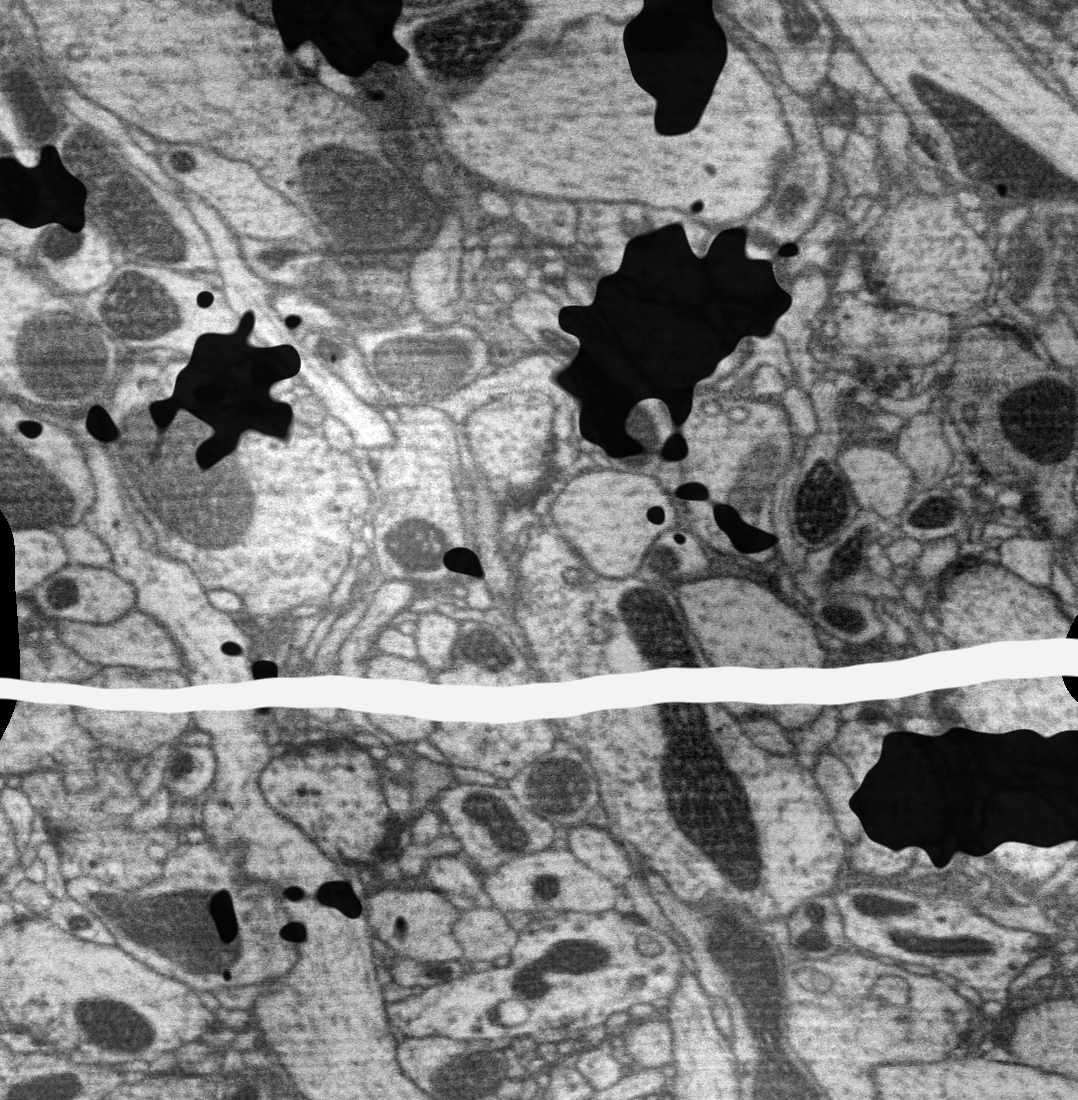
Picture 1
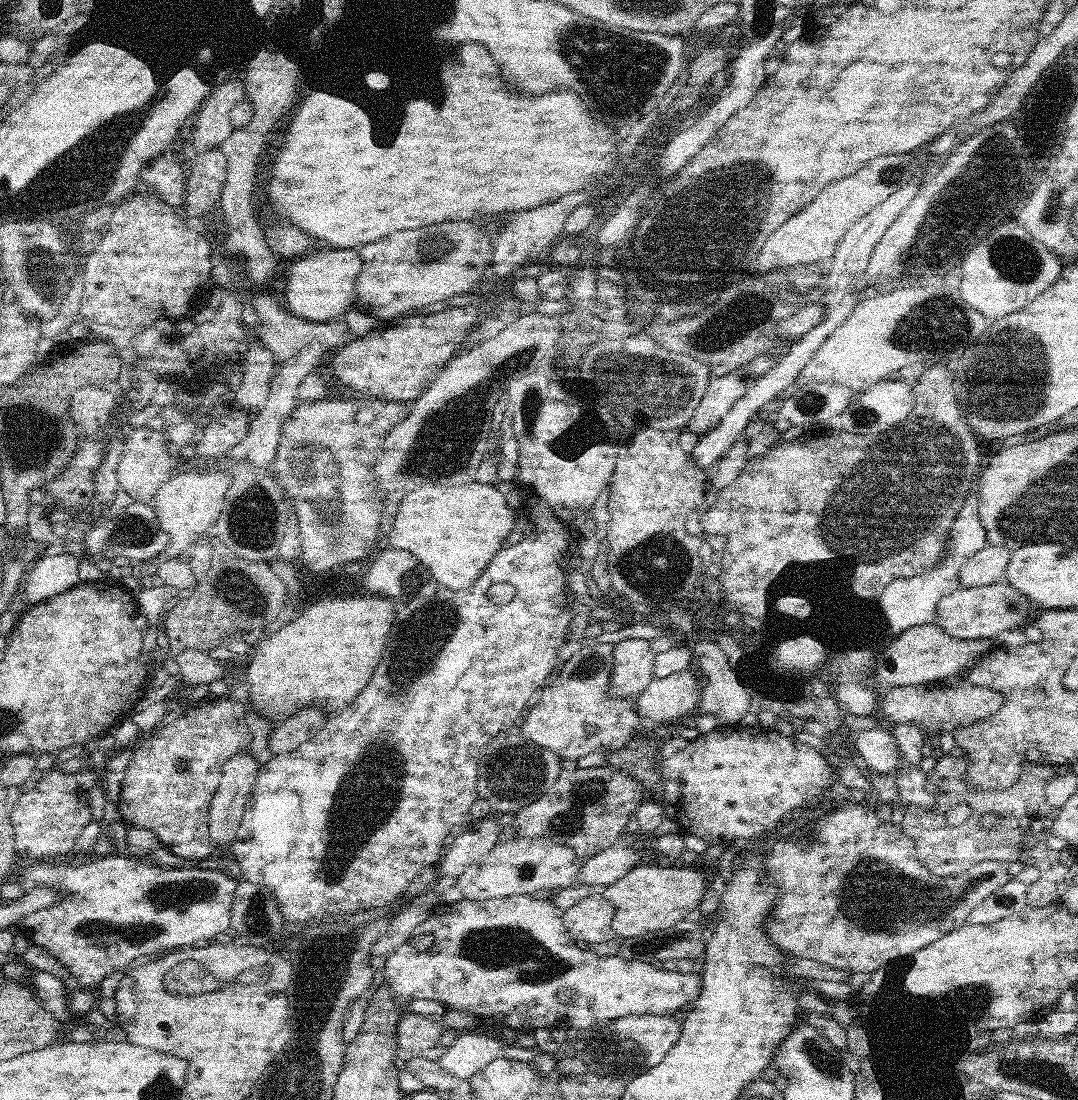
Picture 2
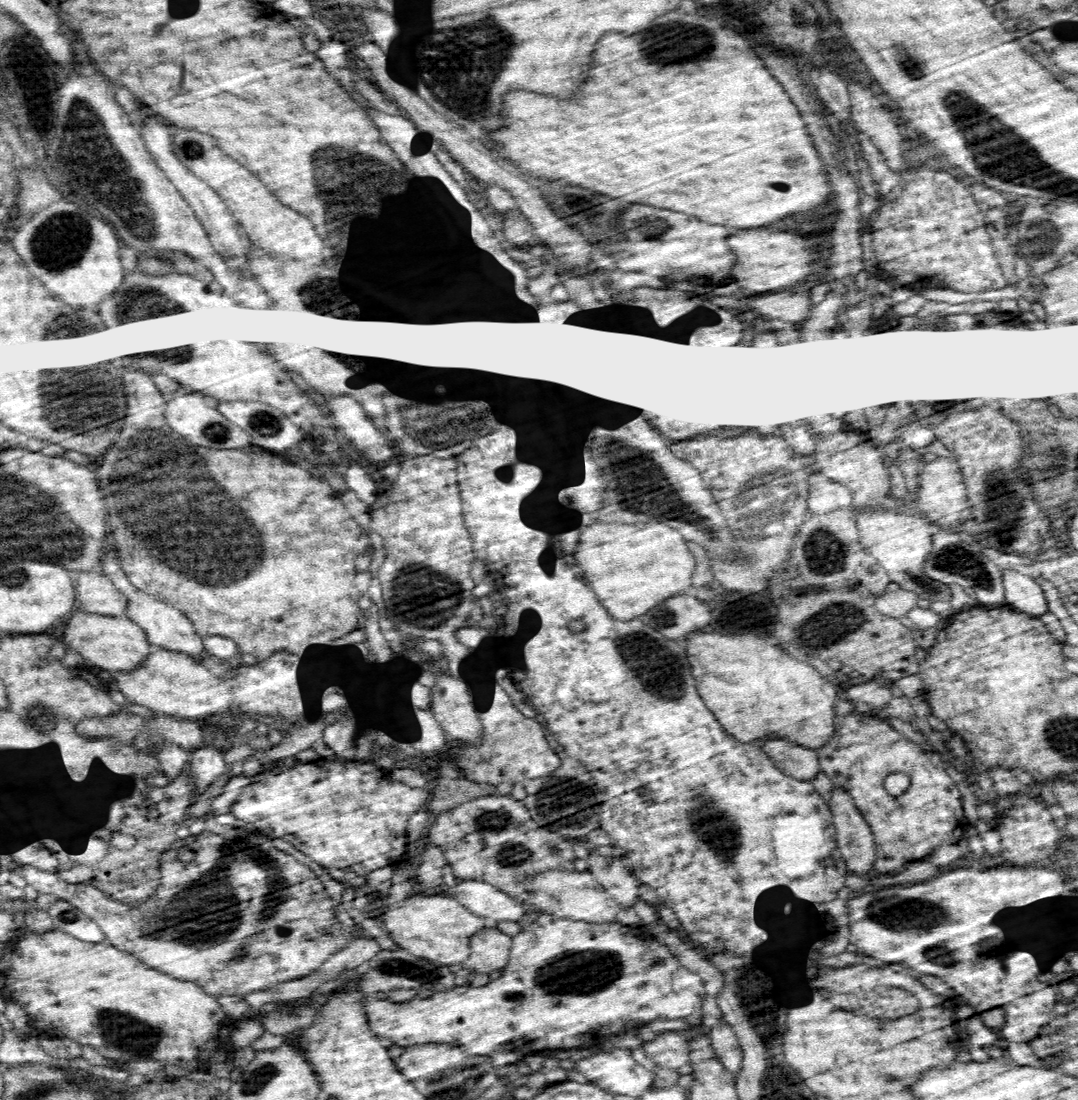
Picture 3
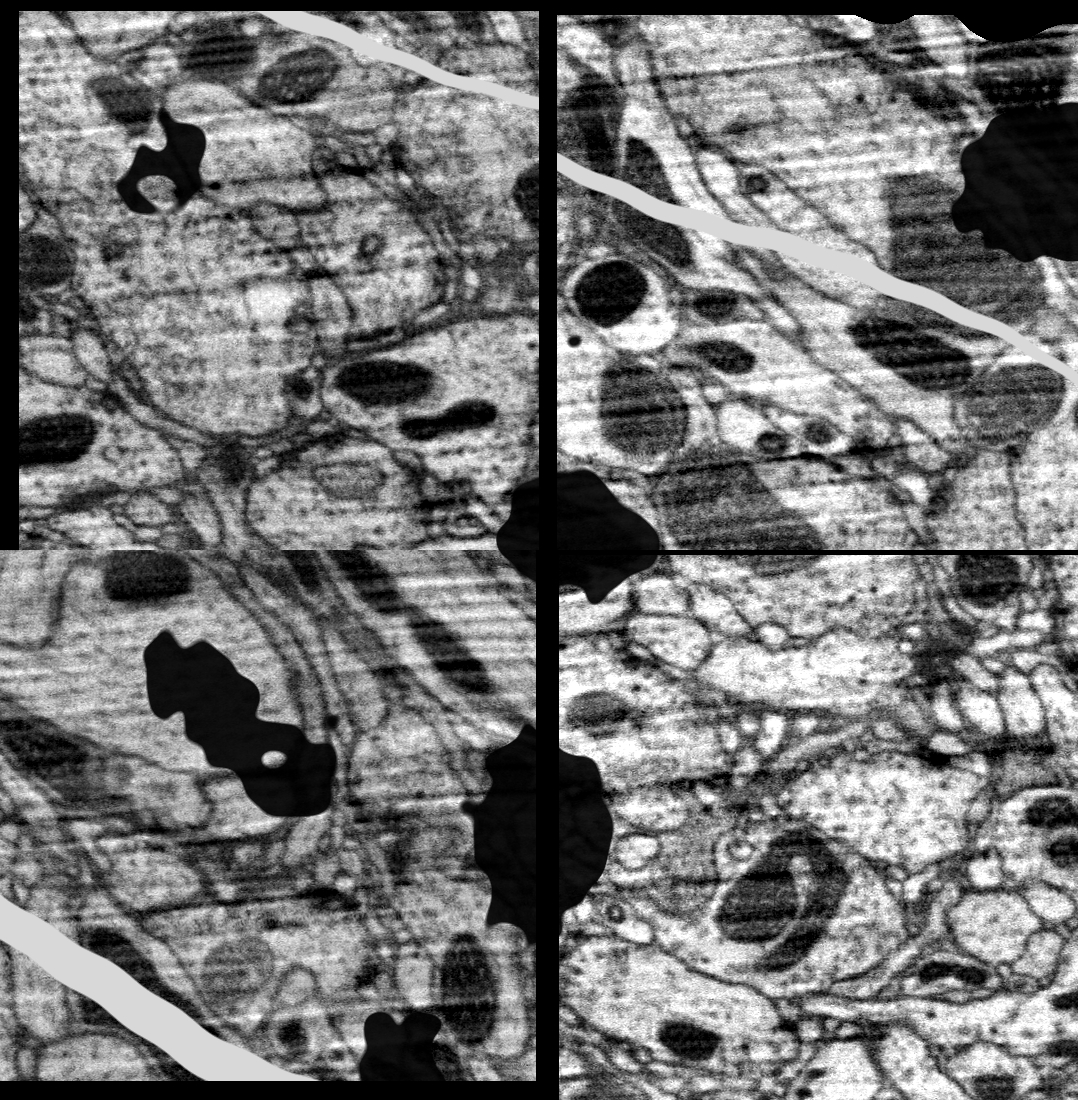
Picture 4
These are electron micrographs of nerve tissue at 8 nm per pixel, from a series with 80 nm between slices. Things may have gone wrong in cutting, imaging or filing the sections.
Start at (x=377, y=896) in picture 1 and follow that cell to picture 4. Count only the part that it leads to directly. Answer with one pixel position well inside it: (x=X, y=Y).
(x=995, y=926)

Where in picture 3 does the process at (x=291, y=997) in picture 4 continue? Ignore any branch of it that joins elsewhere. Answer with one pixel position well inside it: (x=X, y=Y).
(x=824, y=496)

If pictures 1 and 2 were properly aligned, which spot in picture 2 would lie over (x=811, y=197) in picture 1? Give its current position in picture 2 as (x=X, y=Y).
(x=266, y=213)

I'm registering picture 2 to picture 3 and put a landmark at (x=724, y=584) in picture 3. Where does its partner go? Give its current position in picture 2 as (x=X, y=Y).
(x=352, y=551)

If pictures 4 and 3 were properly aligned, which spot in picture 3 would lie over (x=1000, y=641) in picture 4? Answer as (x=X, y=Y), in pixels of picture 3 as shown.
(x=443, y=662)

